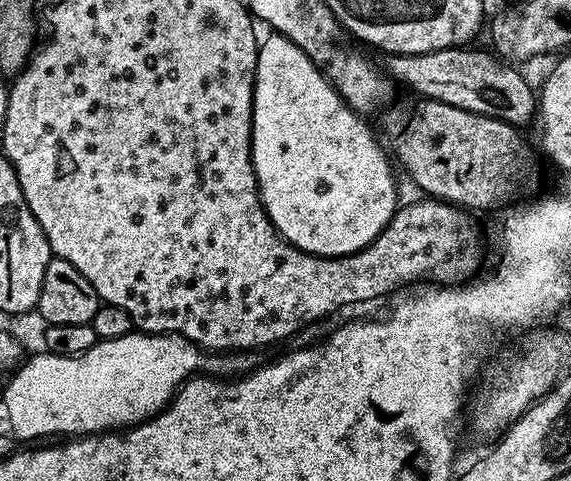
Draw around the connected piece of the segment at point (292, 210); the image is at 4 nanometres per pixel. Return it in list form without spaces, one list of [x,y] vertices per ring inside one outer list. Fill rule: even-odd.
[[[271,34],[259,45],[257,54],[257,66],[255,67],[255,97],[251,103],[251,161],[255,171],[255,182],[259,186],[259,199],[263,202],[263,209],[271,220],[276,230],[283,239],[289,241],[294,248],[301,249],[314,256],[348,256],[354,252],[360,252],[365,246],[369,246],[385,230],[385,226],[395,217],[399,196],[395,193],[395,176],[391,173],[391,164],[383,153],[381,145],[375,141],[371,128],[366,124],[364,117],[355,112],[343,101],[334,84],[327,79],[323,69],[297,47],[289,38],[278,34]]]

